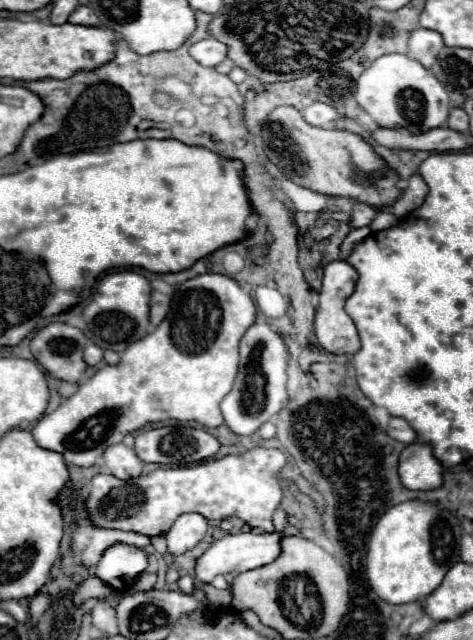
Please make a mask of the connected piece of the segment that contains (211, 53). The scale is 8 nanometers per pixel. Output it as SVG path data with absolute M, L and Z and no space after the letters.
M207 38L193 44L189 52L203 66L217 66L227 58L227 46L215 38Z

